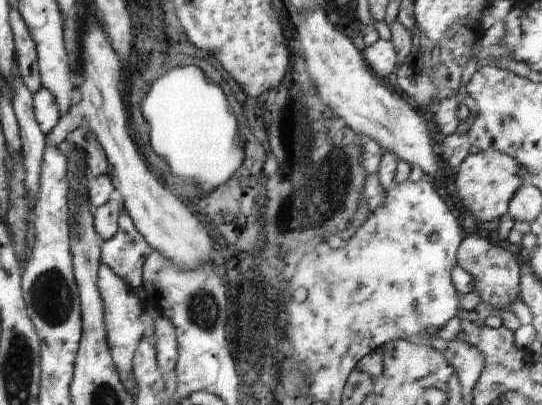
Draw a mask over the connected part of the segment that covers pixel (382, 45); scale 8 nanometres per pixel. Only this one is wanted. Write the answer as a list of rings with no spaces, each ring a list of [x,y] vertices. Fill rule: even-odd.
[[[379,38],[374,44],[363,50],[364,59],[378,78],[393,78],[398,67],[398,54],[392,40]]]

